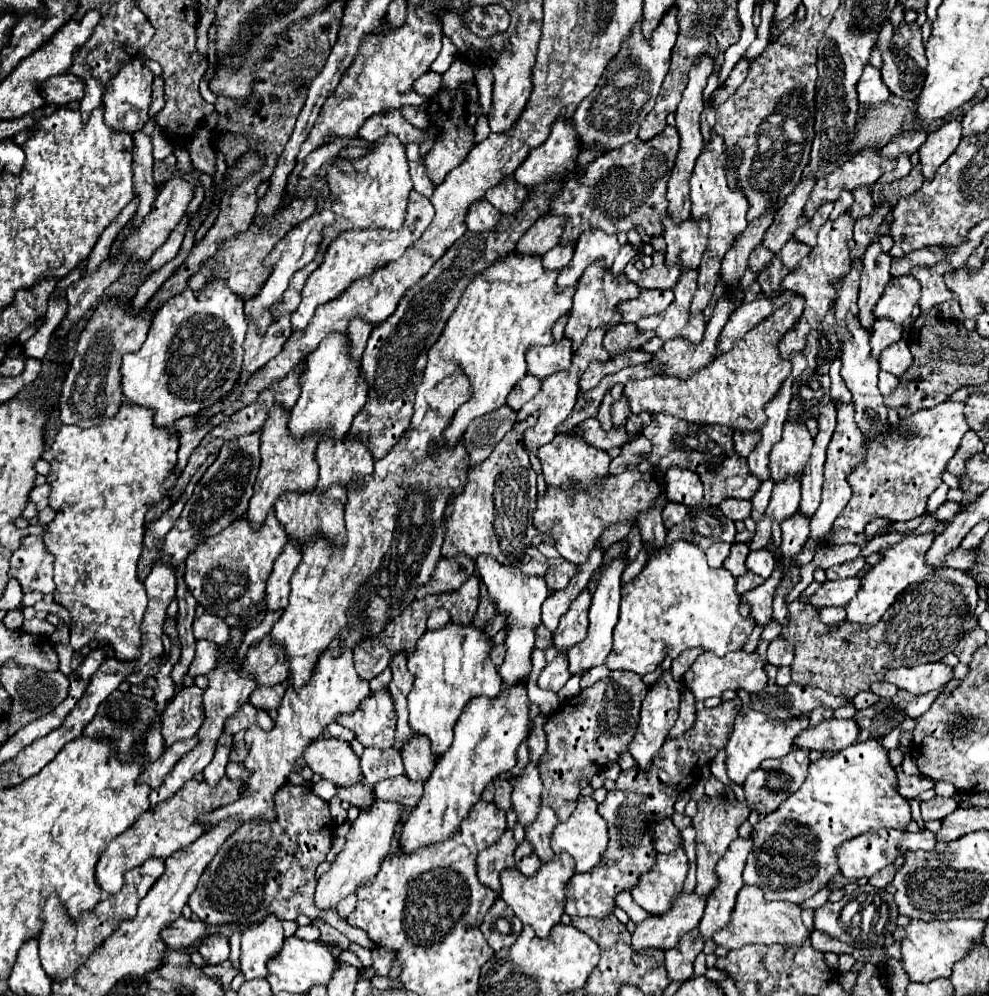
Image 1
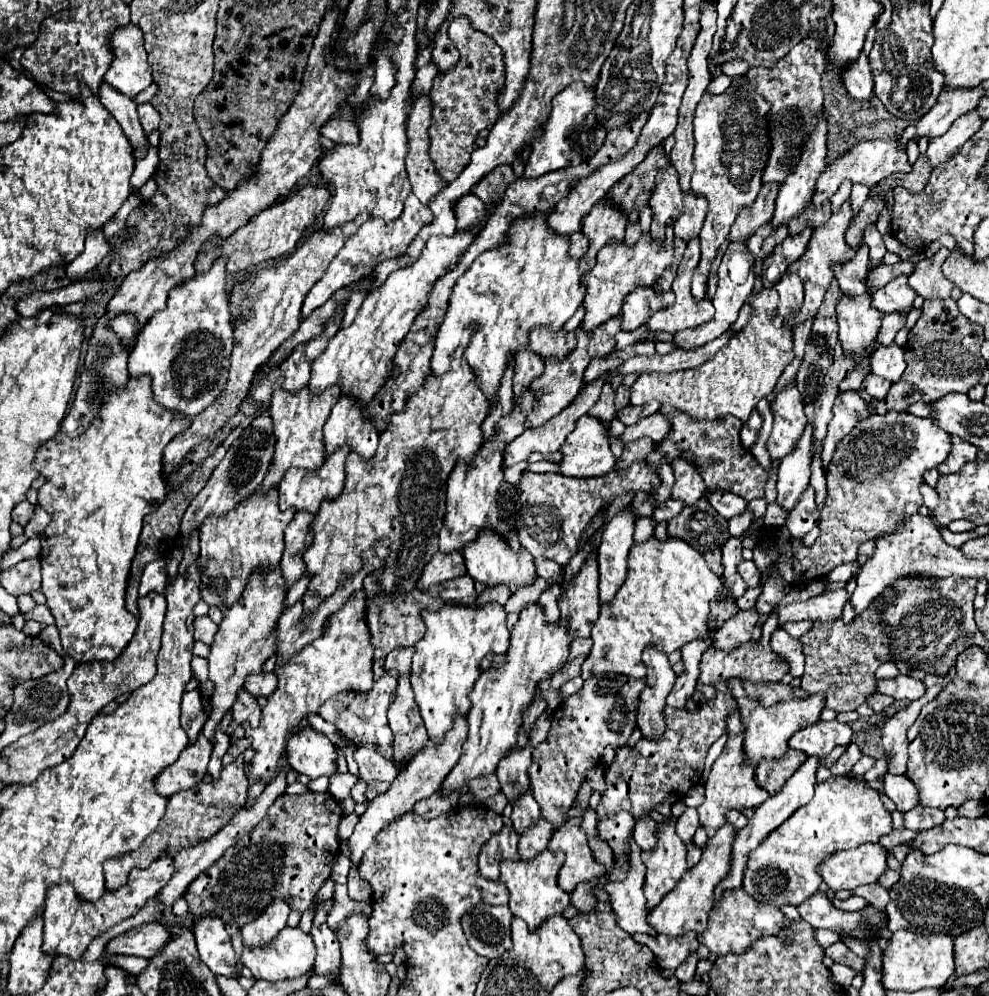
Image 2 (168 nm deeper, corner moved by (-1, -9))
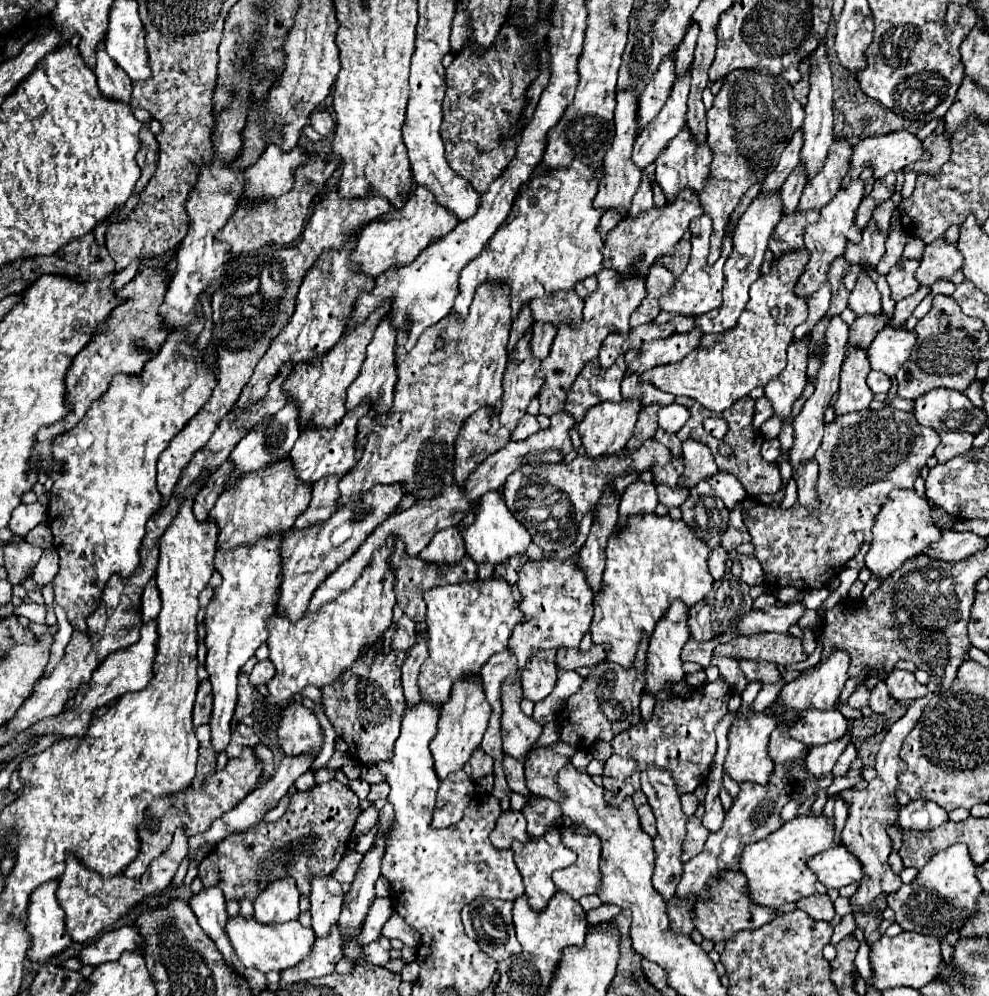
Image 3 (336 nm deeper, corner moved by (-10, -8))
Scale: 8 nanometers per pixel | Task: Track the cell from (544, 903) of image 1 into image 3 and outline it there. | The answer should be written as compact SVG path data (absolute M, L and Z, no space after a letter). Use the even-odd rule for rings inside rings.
M552 830L550 834L544 834L538 840L528 840L526 844L514 842L512 844L512 852L514 852L514 862L516 862L518 870L520 870L522 880L524 880L524 886L526 886L528 904L530 904L530 908L534 912L540 912L542 908L548 906L550 898L556 894L556 886L552 882L552 872L570 866L576 860L576 854L562 844L560 830Z

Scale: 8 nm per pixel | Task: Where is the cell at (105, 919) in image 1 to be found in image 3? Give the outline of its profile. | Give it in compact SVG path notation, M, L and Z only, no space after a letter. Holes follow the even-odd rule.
M178 828L174 832L174 840L168 846L168 850L162 856L158 856L150 864L146 874L140 878L124 878L122 874L118 874L118 876L114 876L114 880L102 880L102 876L98 876L96 872L82 868L82 864L78 864L78 860L74 860L74 856L68 856L66 872L60 878L56 898L66 914L66 932L70 934L70 938L78 944L84 944L84 942L96 938L100 932L104 932L104 928L110 928L114 922L118 922L122 916L126 916L132 908L142 904L146 898L164 890L170 884L170 880L174 878L180 862L186 858L186 840L188 838L186 838L184 830Z

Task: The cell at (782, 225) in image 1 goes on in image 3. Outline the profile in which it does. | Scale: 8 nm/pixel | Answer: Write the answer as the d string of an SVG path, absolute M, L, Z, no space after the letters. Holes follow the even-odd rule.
M818 46L814 50L814 68L810 68L810 96L808 96L808 104L806 104L806 118L802 124L802 134L804 134L804 144L802 144L802 152L800 152L800 164L804 166L806 178L812 180L824 166L828 150L834 142L834 118L832 118L832 72L828 66L828 58L826 58L826 46Z

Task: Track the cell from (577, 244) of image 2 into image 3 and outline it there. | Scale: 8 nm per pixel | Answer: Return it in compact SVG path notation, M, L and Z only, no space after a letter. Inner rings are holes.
M604 212L600 224L598 224L598 232L602 238L606 238L606 234L622 220L622 216L618 216L618 212Z

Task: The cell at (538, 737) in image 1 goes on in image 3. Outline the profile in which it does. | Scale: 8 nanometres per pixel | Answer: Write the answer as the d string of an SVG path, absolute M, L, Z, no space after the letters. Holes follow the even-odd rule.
M542 652L542 656L534 658L534 664L530 664L530 672L526 672L526 680L522 680L524 698L532 702L544 700L554 684L556 684L556 652Z

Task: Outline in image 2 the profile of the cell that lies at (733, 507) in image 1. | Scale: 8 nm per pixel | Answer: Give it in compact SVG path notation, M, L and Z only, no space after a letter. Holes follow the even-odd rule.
M717 491L717 493L711 493L707 499L709 499L711 507L717 513L721 513L725 519L731 519L731 517L743 513L745 507L747 507L747 501L743 497L737 497L735 493L721 493L721 491Z

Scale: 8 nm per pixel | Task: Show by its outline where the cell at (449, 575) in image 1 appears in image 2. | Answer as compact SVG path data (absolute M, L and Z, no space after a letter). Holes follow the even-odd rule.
M437 551L431 557L431 561L425 565L425 569L421 571L421 577L417 579L417 589L423 591L431 585L439 585L443 581L461 577L465 573L467 573L467 569L465 569L461 553L441 553L441 551Z

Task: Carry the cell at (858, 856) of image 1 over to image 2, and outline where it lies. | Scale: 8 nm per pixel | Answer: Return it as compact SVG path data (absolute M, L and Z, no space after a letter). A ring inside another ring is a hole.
M865 843L857 849L847 849L841 853L833 853L833 857L827 857L819 867L817 873L821 873L823 881L833 891L853 891L859 885L865 883L877 883L877 879L887 869L887 851L877 843Z

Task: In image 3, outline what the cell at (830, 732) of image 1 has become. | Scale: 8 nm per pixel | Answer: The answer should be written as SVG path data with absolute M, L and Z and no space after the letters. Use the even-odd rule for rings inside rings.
M810 708L810 712L804 712L798 718L798 724L790 728L790 736L806 746L820 746L840 740L848 732L848 724L848 718L844 718L836 708L826 712Z

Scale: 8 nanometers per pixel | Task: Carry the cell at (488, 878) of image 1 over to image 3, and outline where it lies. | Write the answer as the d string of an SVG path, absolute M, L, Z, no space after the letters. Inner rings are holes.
M504 812L498 818L498 824L494 828L494 832L490 834L490 842L496 850L510 850L512 842L518 840L522 844L528 842L528 834L526 834L526 818L522 812Z

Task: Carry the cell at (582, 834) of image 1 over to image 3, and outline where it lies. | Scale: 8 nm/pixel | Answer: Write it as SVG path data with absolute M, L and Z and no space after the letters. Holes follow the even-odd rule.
M570 826L562 830L562 842L578 854L578 860L572 866L554 872L554 884L574 900L580 900L582 896L596 892L602 882L598 870L600 840L596 836L582 836L574 826Z

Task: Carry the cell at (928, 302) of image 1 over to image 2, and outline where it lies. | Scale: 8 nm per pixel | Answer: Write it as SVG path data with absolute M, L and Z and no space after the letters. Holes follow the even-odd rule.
M941 247L931 259L923 259L915 265L915 271L909 275L909 287L915 289L923 299L947 299L953 283L943 275L941 265L947 259L949 249Z

